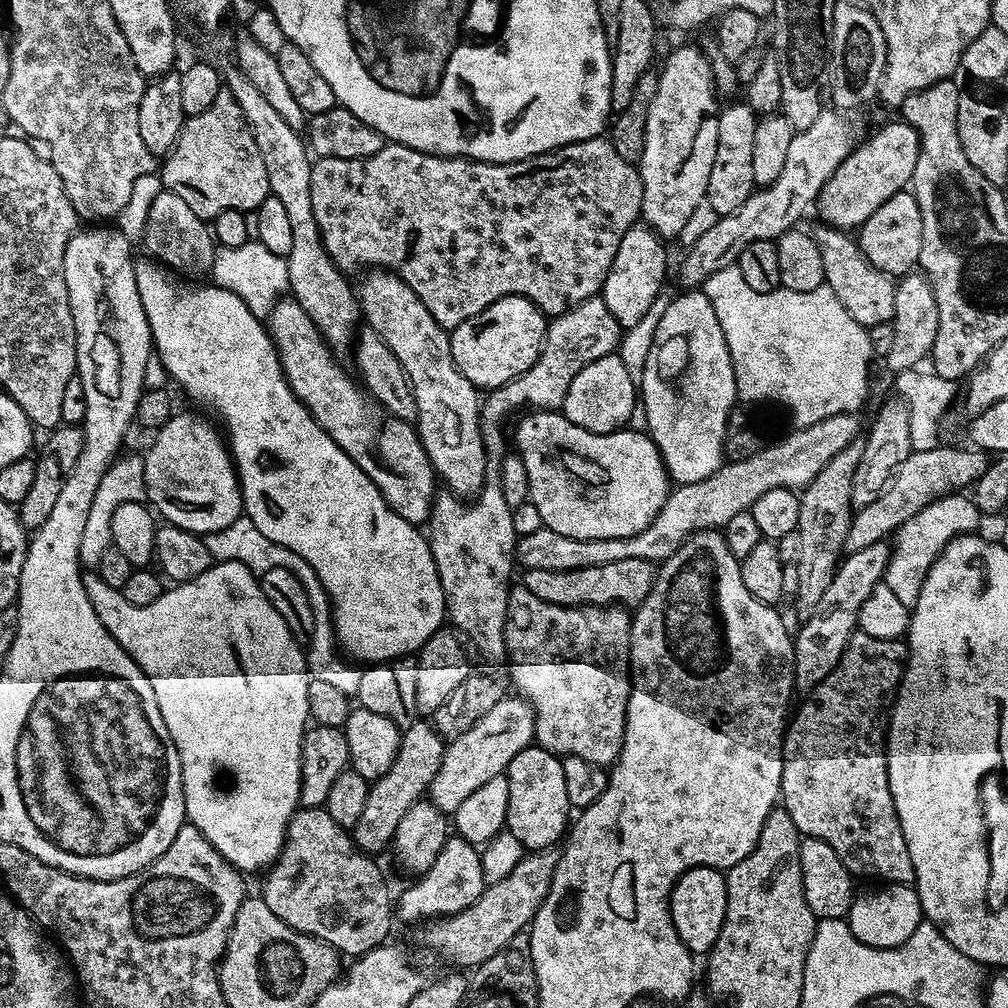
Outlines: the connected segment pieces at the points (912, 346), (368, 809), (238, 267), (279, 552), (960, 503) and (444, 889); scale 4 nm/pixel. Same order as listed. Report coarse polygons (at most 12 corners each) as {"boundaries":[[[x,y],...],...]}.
{"boundaries":[[[920,272],[896,285],[893,345],[871,393],[931,355],[938,332],[933,288]],[[427,719],[403,729],[394,766],[371,781],[350,830],[360,851],[391,845],[431,789],[444,737]],[[257,240],[218,246],[213,283],[263,321],[289,291],[287,259]],[[243,514],[207,533],[213,561],[290,570],[310,598],[308,675],[355,697],[361,669],[338,651],[332,600],[306,558]],[[949,493],[893,535],[882,582],[916,604],[930,566],[982,520],[975,501]],[[446,846],[394,904],[427,921],[466,910],[485,890],[481,849]]]}

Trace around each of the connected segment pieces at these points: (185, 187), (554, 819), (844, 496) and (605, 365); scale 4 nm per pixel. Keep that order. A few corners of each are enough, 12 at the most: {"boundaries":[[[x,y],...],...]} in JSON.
{"boundaries":[[[234,94],[185,119],[158,175],[207,222],[270,194]],[[529,746],[506,775],[504,819],[526,850],[570,828],[561,757]],[[865,439],[851,440],[799,495],[799,621],[814,614],[854,515]],[[619,354],[578,370],[564,417],[594,434],[621,431],[638,384]]]}

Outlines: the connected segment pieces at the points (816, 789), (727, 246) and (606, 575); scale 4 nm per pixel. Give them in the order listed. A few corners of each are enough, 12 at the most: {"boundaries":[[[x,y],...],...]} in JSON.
{"boundaries":[[[852,633],[784,733],[782,807],[912,884],[888,777],[903,639]],[[836,110],[790,142],[782,174],[684,252],[702,286],[750,242],[801,223],[854,147]],[[622,558],[578,570],[527,570],[522,587],[563,608],[635,610],[653,561]]]}

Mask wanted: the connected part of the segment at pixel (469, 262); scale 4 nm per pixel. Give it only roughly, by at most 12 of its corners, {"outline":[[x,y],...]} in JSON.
{"outline":[[611,139],[491,164],[319,157],[345,274],[445,330],[604,287],[642,178]]}

